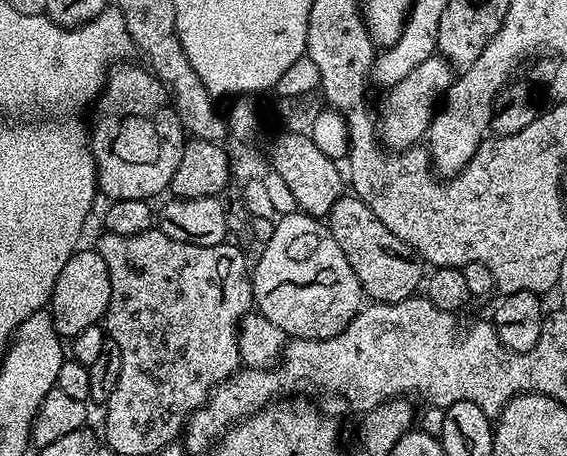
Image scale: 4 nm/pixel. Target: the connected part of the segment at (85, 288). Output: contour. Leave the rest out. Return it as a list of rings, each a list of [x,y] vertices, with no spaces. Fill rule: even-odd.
[[[78,248],[59,271],[51,298],[53,326],[63,339],[71,339],[92,325],[101,325],[107,307],[111,303],[111,275],[107,275],[107,263],[98,255],[96,248]]]

